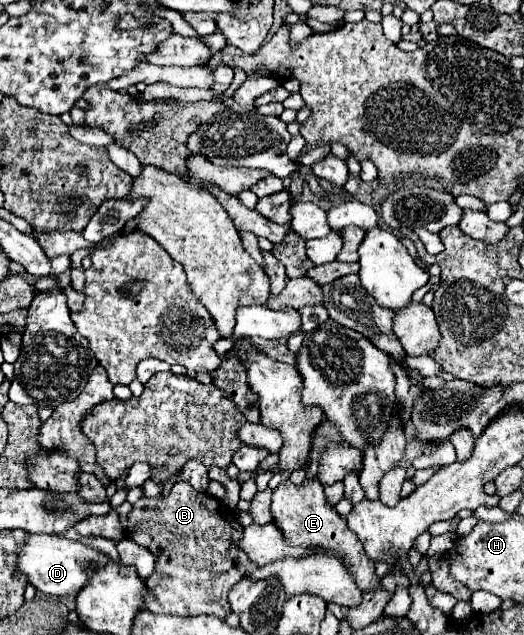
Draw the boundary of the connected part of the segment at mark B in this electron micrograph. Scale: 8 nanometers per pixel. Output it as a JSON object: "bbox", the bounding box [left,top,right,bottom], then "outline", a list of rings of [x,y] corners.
{"bbox":[129,482,251,618],"outline":[[[177,482],[169,496],[161,498],[141,498],[133,504],[129,514],[129,538],[143,548],[151,550],[157,558],[155,572],[145,580],[149,594],[145,600],[147,610],[153,614],[171,614],[171,616],[201,616],[213,614],[217,618],[227,618],[231,614],[227,592],[233,584],[237,584],[247,572],[245,568],[251,564],[249,556],[237,546],[243,538],[243,528],[235,516],[227,512],[221,500],[197,492],[189,482]]]}

